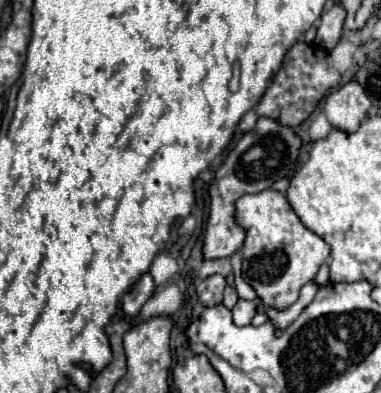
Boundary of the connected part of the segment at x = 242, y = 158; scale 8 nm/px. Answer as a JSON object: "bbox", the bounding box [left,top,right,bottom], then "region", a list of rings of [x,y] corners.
{"bbox":[203,118,301,258],"region":[[[259,118],[255,128],[243,134],[237,146],[227,154],[221,168],[215,172],[215,180],[211,184],[211,208],[203,242],[205,258],[227,258],[243,246],[245,230],[239,224],[235,226],[235,202],[249,192],[255,194],[267,190],[283,176],[289,176],[291,162],[297,160],[299,148],[301,138],[295,134],[295,130],[271,118]]]}

